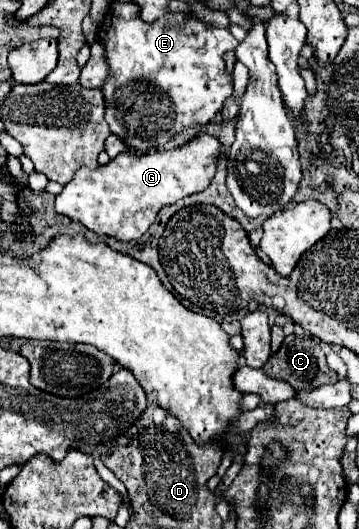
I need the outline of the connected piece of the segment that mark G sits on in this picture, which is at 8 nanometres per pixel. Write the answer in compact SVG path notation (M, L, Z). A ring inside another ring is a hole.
M199 135L173 151L157 149L141 157L125 151L103 167L79 167L73 179L55 197L55 211L79 221L97 235L111 235L119 241L139 239L163 207L173 205L187 195L199 193L209 185L215 175L217 149L219 141L215 137Z

